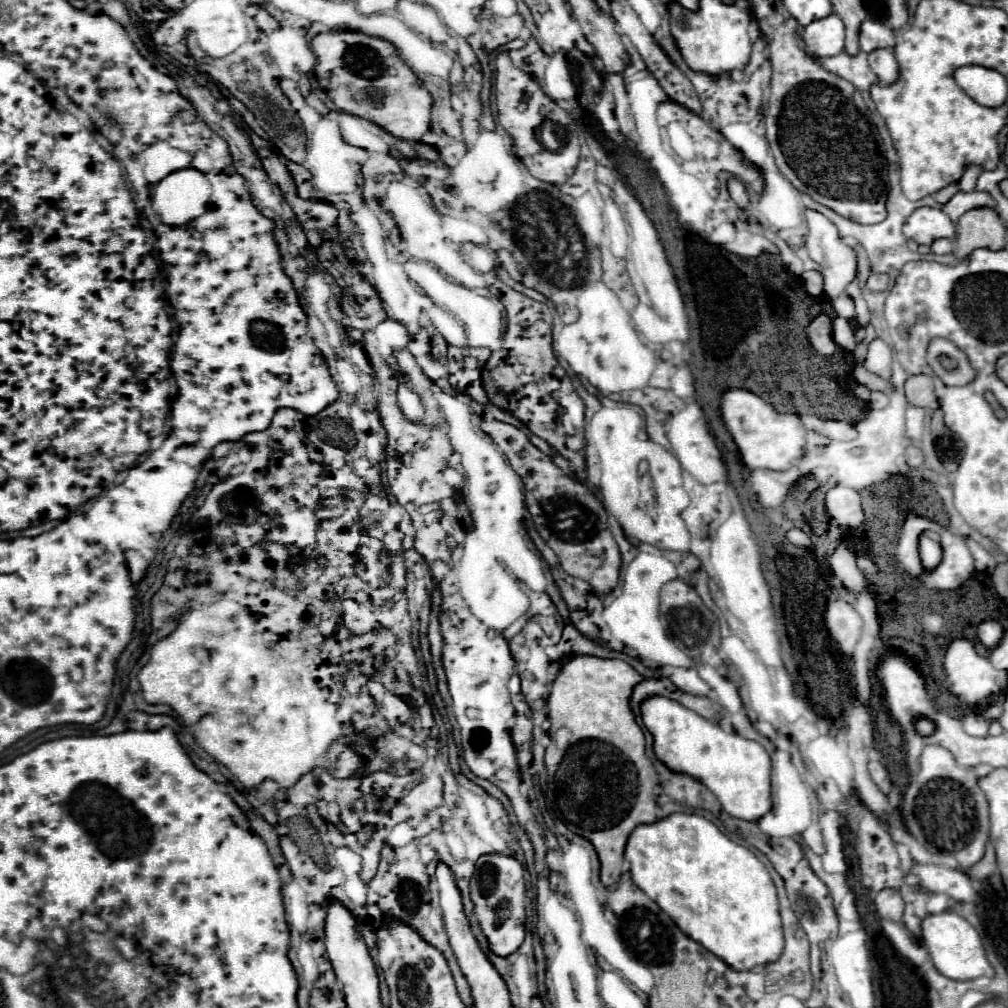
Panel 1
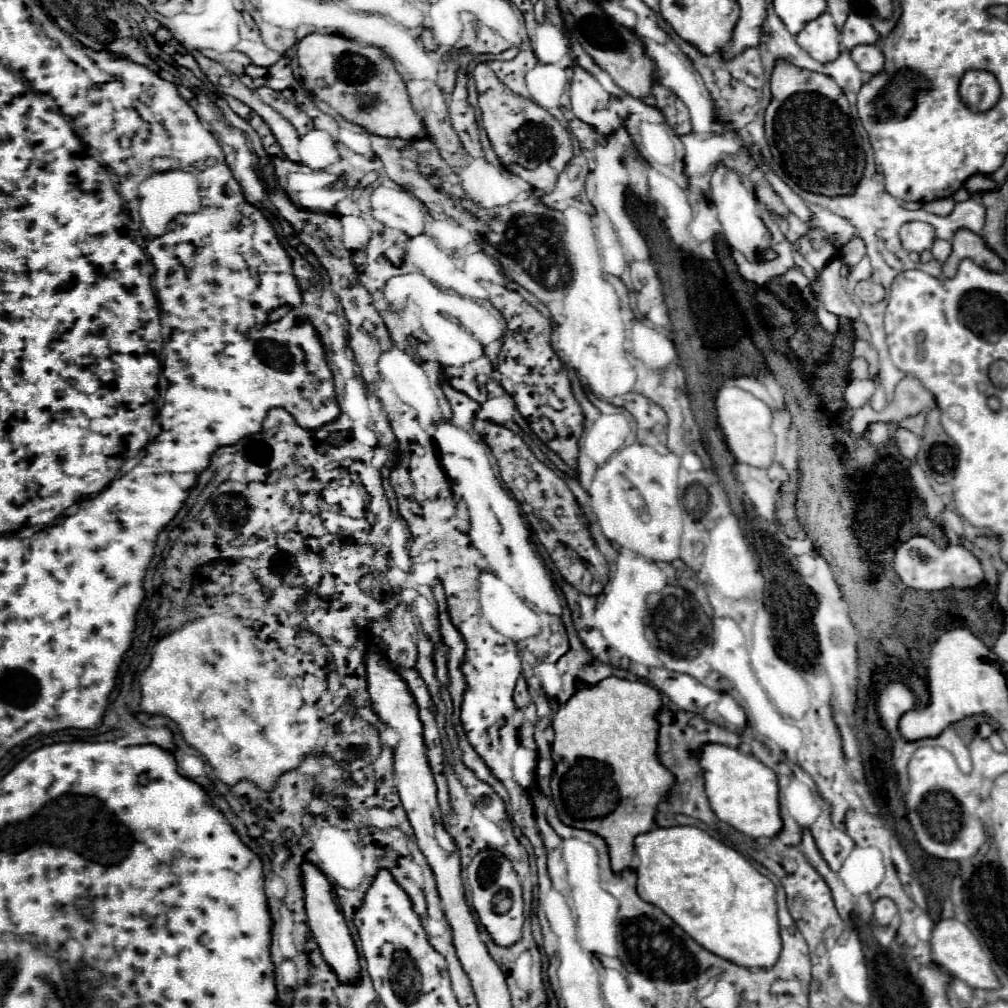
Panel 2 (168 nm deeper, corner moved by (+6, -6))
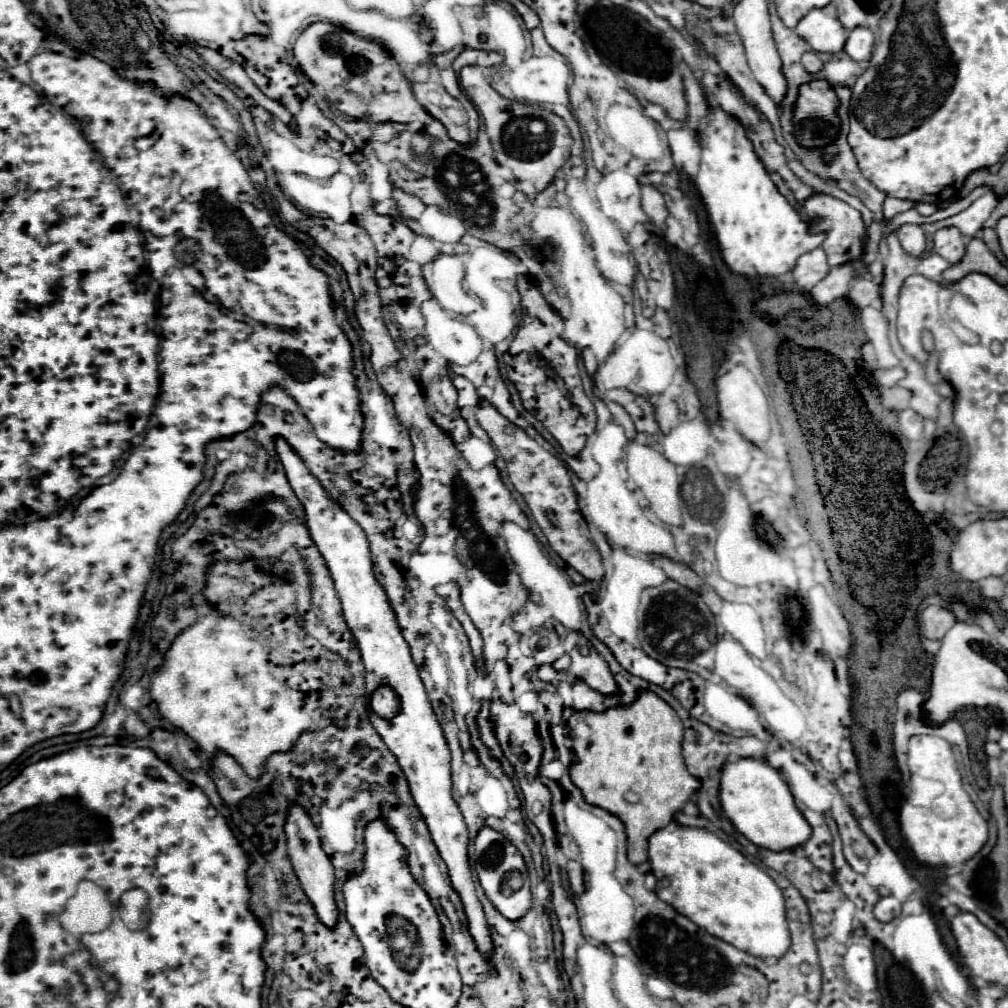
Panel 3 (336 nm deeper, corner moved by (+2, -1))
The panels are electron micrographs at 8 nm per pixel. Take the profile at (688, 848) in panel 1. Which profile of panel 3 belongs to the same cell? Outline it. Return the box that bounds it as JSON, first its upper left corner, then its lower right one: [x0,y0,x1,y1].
[649,823,791,959]

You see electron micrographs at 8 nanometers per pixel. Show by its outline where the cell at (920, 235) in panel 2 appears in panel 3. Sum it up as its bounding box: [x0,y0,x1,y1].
[897,225,925,257]

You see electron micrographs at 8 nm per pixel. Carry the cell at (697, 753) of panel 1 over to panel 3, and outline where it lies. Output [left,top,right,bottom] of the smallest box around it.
[721,759,811,851]

